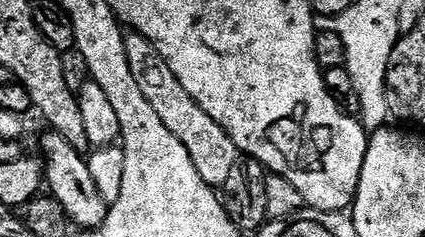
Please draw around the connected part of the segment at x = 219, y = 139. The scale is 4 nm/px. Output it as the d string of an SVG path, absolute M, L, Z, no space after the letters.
M128 33L125 37L125 56L129 56L133 80L137 80L145 100L149 100L151 107L156 110L161 124L165 124L165 128L169 128L169 132L173 132L173 136L185 144L185 152L189 152L189 160L193 160L193 168L197 168L201 180L213 188L223 187L225 179L233 173L233 164L237 164L241 157L225 128L221 128L221 124L217 124L217 120L213 120L213 116L209 116L209 112L205 112L205 108L201 108L201 104L197 104L197 100L193 100L185 88L181 88L181 80L173 76L173 68L165 64L161 52L157 52L157 48L145 40L145 36Z

